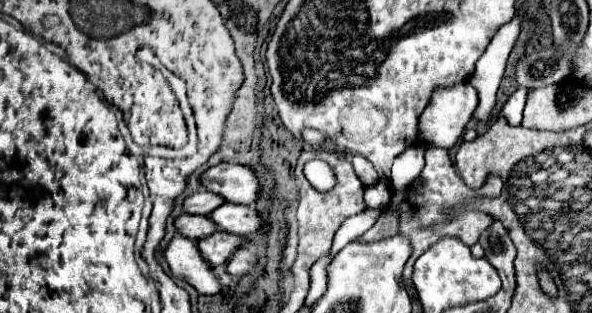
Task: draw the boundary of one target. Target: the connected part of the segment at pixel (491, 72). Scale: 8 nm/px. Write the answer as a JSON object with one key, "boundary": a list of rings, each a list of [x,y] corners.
{"boundary":[[[513,19],[507,25],[503,25],[491,39],[483,57],[477,61],[475,73],[469,77],[469,83],[479,93],[479,105],[473,113],[473,117],[479,123],[491,121],[491,111],[497,101],[497,89],[505,73],[507,57],[519,37],[519,29],[521,29],[521,19]]]}

